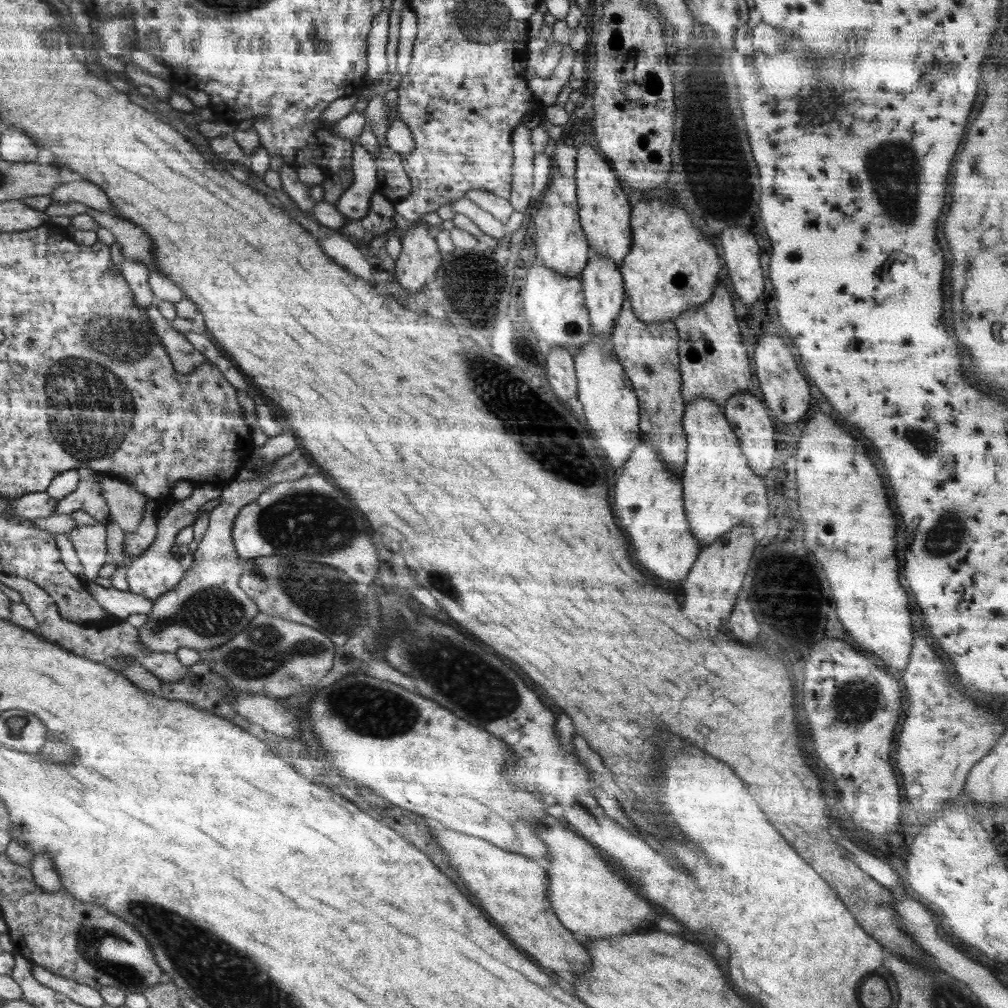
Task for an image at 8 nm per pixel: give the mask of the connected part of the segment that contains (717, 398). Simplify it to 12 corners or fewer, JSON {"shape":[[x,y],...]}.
{"shape":[[720,280],[675,321],[681,395],[724,412],[754,373]]}

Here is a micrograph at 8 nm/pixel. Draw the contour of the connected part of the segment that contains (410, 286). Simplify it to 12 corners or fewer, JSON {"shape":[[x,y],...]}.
{"shape":[[427,224],[402,237],[395,278],[415,295],[439,270]]}

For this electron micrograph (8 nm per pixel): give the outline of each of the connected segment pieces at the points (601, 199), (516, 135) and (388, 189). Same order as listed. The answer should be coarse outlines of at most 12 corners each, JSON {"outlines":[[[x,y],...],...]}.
{"outlines":[[[577,148],[579,222],[592,253],[619,266],[631,210],[608,160]],[[518,126],[511,138],[514,178],[509,202],[523,212],[533,192],[530,130]],[[379,144],[376,192],[390,203],[406,199],[412,185],[401,155]]]}

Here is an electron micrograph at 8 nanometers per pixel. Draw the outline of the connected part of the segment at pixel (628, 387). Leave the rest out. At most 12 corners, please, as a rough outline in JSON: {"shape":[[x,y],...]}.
{"shape":[[610,338],[573,357],[578,400],[620,468],[642,438],[638,399]]}

